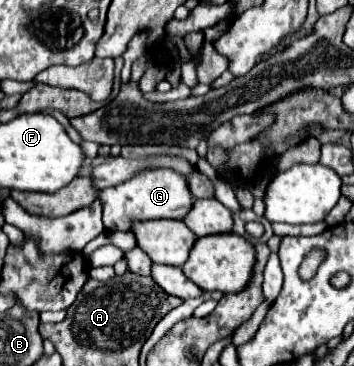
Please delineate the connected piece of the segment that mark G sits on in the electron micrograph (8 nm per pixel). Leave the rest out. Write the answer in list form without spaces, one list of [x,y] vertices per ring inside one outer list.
[[[150,167],[136,173],[132,179],[100,191],[104,207],[104,227],[108,231],[128,231],[134,219],[184,219],[186,211],[194,205],[186,177],[166,167]]]

